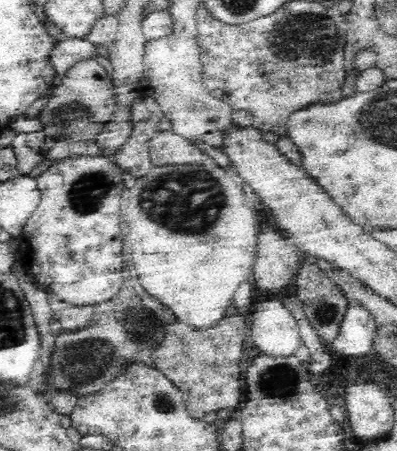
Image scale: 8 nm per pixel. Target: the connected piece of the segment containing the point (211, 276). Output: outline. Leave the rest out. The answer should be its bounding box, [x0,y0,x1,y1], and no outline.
[128,160,260,329]

